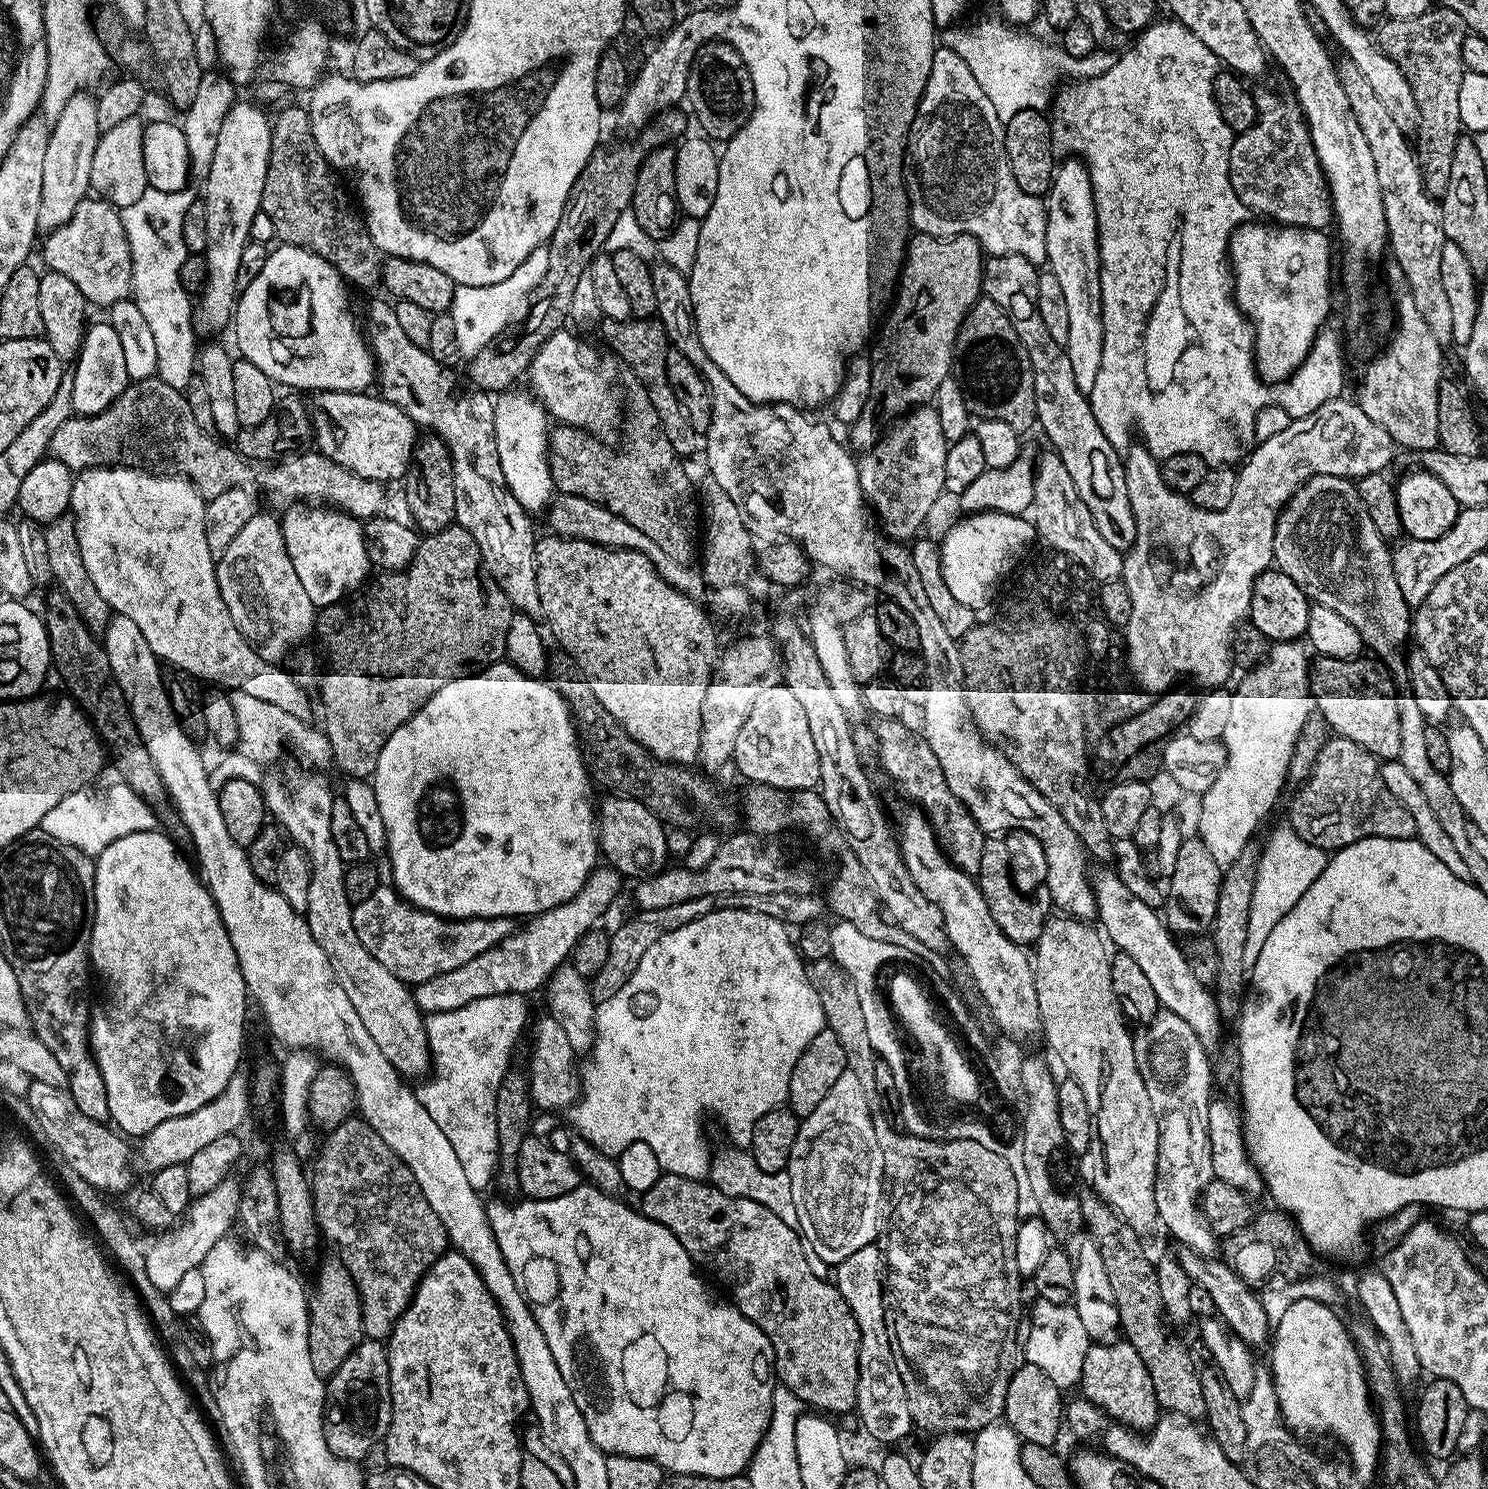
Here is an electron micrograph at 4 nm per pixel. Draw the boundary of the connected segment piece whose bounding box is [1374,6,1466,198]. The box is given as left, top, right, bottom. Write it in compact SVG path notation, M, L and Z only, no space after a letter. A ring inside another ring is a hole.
M1432 6L1426 14L1418 14L1418 18L1385 19L1378 31L1374 36L1376 43L1402 70L1410 90L1414 92L1414 102L1418 104L1420 115L1420 125L1414 133L1416 161L1420 163L1428 195L1439 198L1446 194L1446 186L1450 186L1454 146L1462 136L1458 94L1462 90L1462 78L1466 71L1462 62L1462 42L1466 35L1464 23L1454 10Z

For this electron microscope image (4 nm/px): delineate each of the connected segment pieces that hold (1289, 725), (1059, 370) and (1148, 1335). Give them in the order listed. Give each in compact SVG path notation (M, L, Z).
M1306 636L1298 640L1277 641L1264 658L1253 669L1249 669L1243 676L1242 682L1232 692L1232 709L1228 715L1227 724L1221 736L1221 741L1229 749L1235 748L1239 763L1230 774L1234 784L1219 779L1208 789L1204 798L1210 801L1211 816L1204 816L1200 820L1200 839L1210 851L1211 857L1222 868L1231 865L1242 852L1242 848L1253 837L1254 828L1271 812L1275 806L1282 788L1290 776L1290 767L1295 747L1310 716L1308 716L1308 702L1310 696L1310 665L1315 652Z
M993 256L985 263L984 266L984 286L983 295L988 296L994 302L998 302L998 306L1004 308L1005 314L1010 318L1010 322L1014 326L1014 330L1018 334L1018 338L1022 338L1022 346L1026 346L1026 354L1030 354L1030 366L1034 374L1034 398L1036 399L1036 423L1039 431L1044 431L1044 436L1049 440L1051 451L1056 452L1062 458L1062 462L1066 465L1066 470L1070 470L1070 478L1074 482L1074 490L1078 490L1078 494L1082 498L1082 502L1086 502L1086 510L1090 510L1090 518L1094 518L1094 526L1098 526L1098 534L1102 534L1102 538L1106 538L1106 543L1114 546L1114 550L1120 553L1127 553L1134 546L1136 535L1138 534L1138 526L1134 518L1134 510L1130 506L1130 494L1126 490L1126 464L1122 459L1121 449L1116 448L1110 442L1110 438L1106 438L1106 434L1102 434L1102 426L1098 426L1098 418L1094 418L1094 410L1090 406L1088 397L1085 392L1078 390L1077 384L1074 382L1074 373L1070 366L1070 358L1066 354L1063 344L1054 342L1054 338L1050 338L1050 334L1046 330L1046 326L1042 323L1042 314L1038 314L1038 278L1040 272L1037 265L1032 264L1026 258L1021 256Z
M1089 1194L1080 1200L1082 1214L1084 1215L1084 1228L1087 1235L1098 1246L1098 1254L1102 1254L1102 1262L1106 1262L1106 1274L1110 1274L1110 1286L1114 1286L1114 1302L1118 1302L1118 1314L1120 1315L1120 1332L1123 1339L1127 1340L1134 1350L1146 1362L1146 1370L1150 1370L1150 1382L1154 1382L1154 1394L1158 1394L1158 1402L1165 1413L1176 1413L1185 1419L1200 1422L1206 1414L1206 1402L1202 1399L1202 1382L1200 1381L1200 1368L1192 1361L1192 1356L1175 1340L1168 1336L1164 1306L1159 1298L1158 1278L1156 1277L1156 1265L1153 1257L1148 1257L1144 1249L1141 1233L1120 1217L1120 1213L1102 1201L1096 1194Z

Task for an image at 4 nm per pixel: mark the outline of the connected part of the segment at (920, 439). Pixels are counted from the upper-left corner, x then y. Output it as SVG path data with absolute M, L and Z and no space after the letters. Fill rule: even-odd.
M921 406L899 417L876 445L859 457L860 485L867 503L874 512L876 507L879 523L882 528L884 523L883 531L891 539L904 542L907 536L915 537L924 519L931 514L936 499L942 496L949 443L946 434L942 434L942 422L935 407Z

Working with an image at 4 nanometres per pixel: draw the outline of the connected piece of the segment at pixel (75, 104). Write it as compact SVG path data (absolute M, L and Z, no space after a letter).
M91 95L70 98L70 102L66 102L66 110L62 110L50 130L46 159L42 165L42 202L38 210L38 229L44 234L70 222L92 188L90 166L94 166L94 150L98 150L102 130L98 126L96 100L88 96Z

